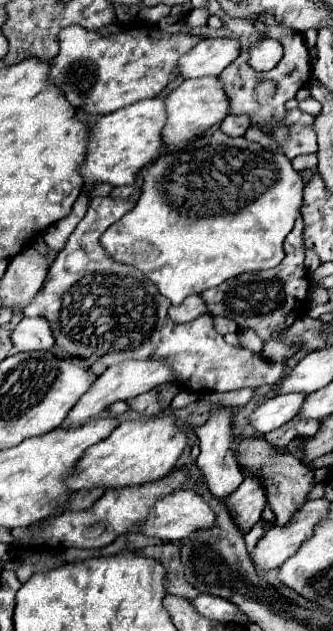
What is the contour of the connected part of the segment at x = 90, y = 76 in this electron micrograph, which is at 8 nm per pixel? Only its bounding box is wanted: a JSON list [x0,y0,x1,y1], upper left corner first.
[49,25,191,113]

